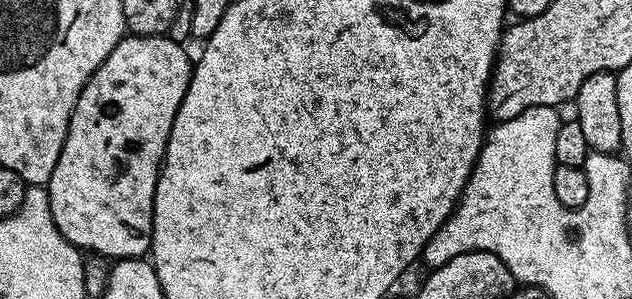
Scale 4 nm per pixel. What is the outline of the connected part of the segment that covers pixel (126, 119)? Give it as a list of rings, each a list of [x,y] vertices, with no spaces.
[[[128,34],[115,46],[113,53],[109,53],[109,57],[105,57],[105,61],[95,70],[93,77],[89,77],[89,81],[81,89],[81,93],[77,97],[77,105],[71,114],[65,145],[61,149],[61,157],[57,157],[57,169],[53,169],[53,177],[45,184],[53,221],[59,232],[74,247],[87,253],[102,255],[111,261],[116,259],[142,259],[150,252],[151,230],[153,229],[153,201],[155,200],[155,190],[159,180],[159,170],[163,168],[163,157],[167,154],[169,133],[173,129],[177,109],[181,109],[181,101],[189,89],[189,81],[193,70],[193,59],[187,56],[186,49],[187,47],[184,44],[175,43],[167,35]]]

